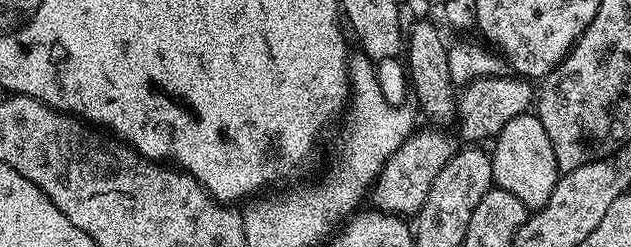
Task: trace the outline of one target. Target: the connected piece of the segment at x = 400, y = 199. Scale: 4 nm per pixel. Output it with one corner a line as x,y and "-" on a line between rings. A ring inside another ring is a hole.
428,125
425,131
413,130
413,135
397,146
370,188
371,206
375,210
385,211
388,215
415,217
422,209
426,193
430,193
430,185
434,185
434,177
438,177
446,161
450,161
458,150
458,144
436,127
439,126

